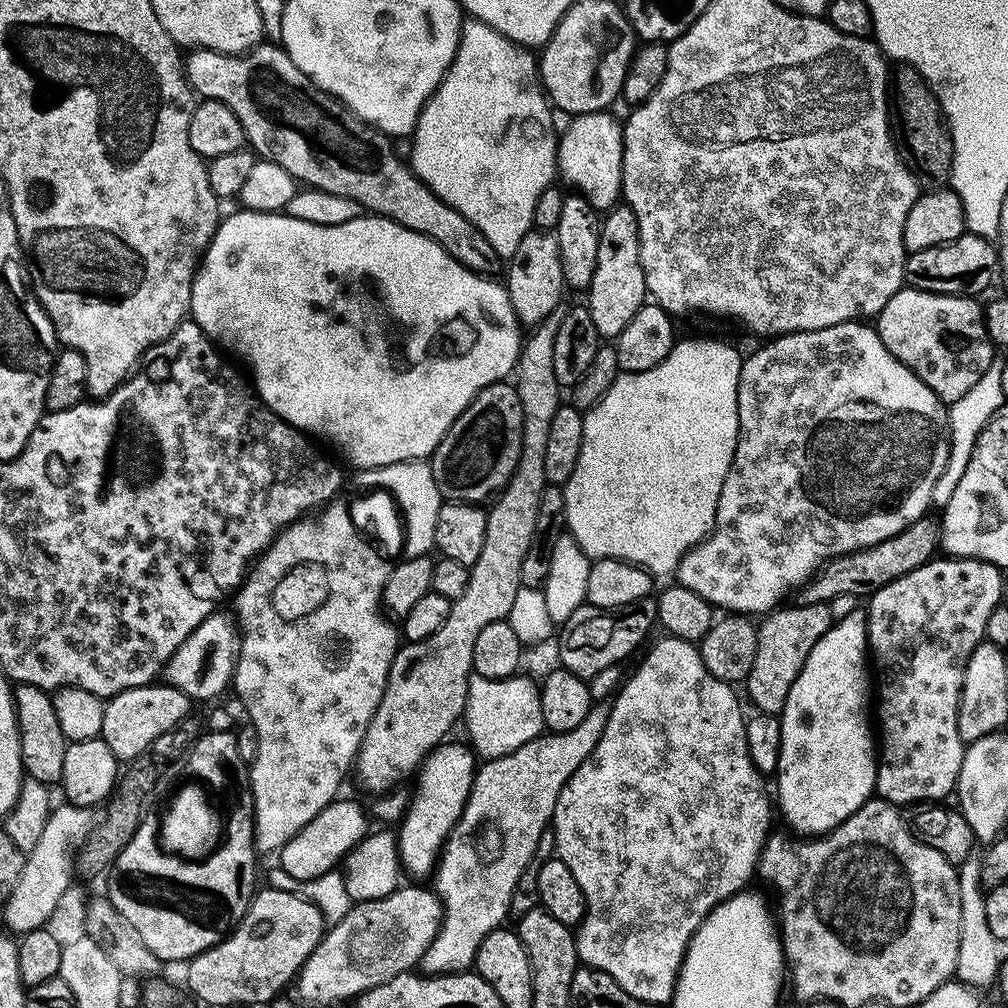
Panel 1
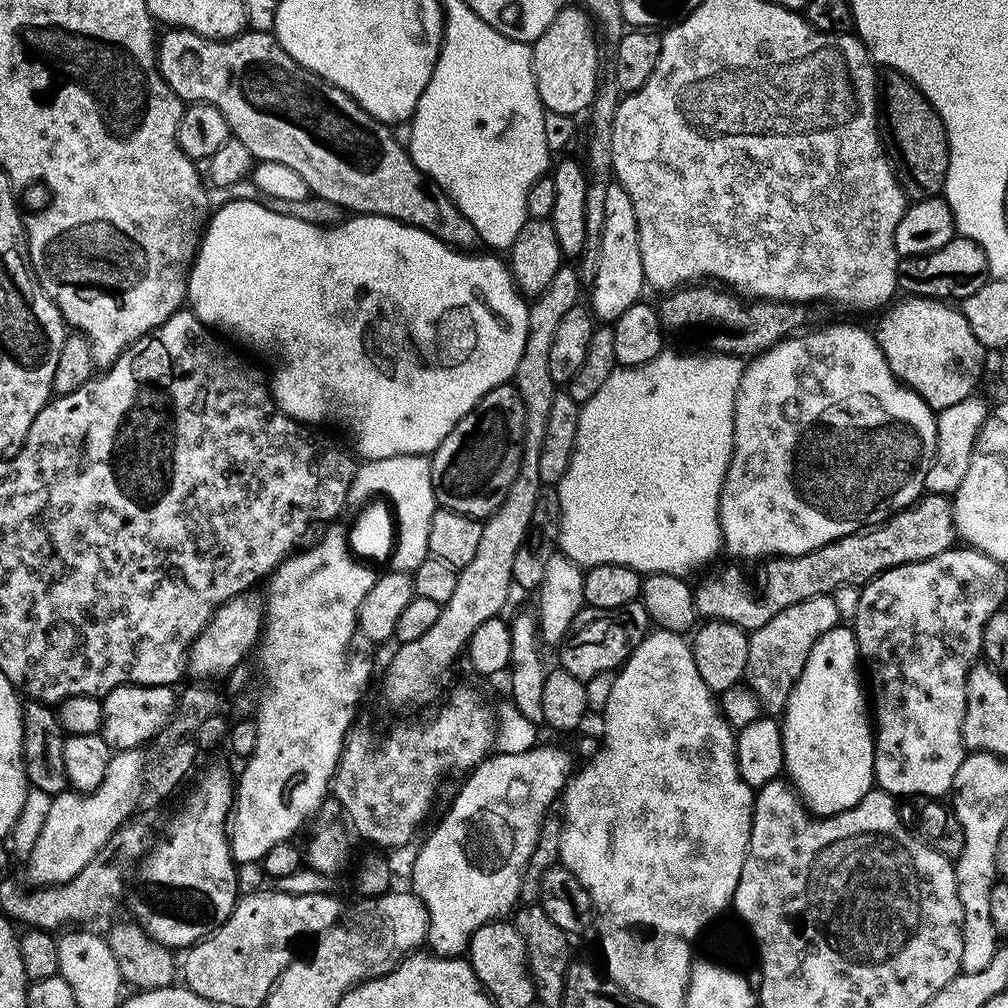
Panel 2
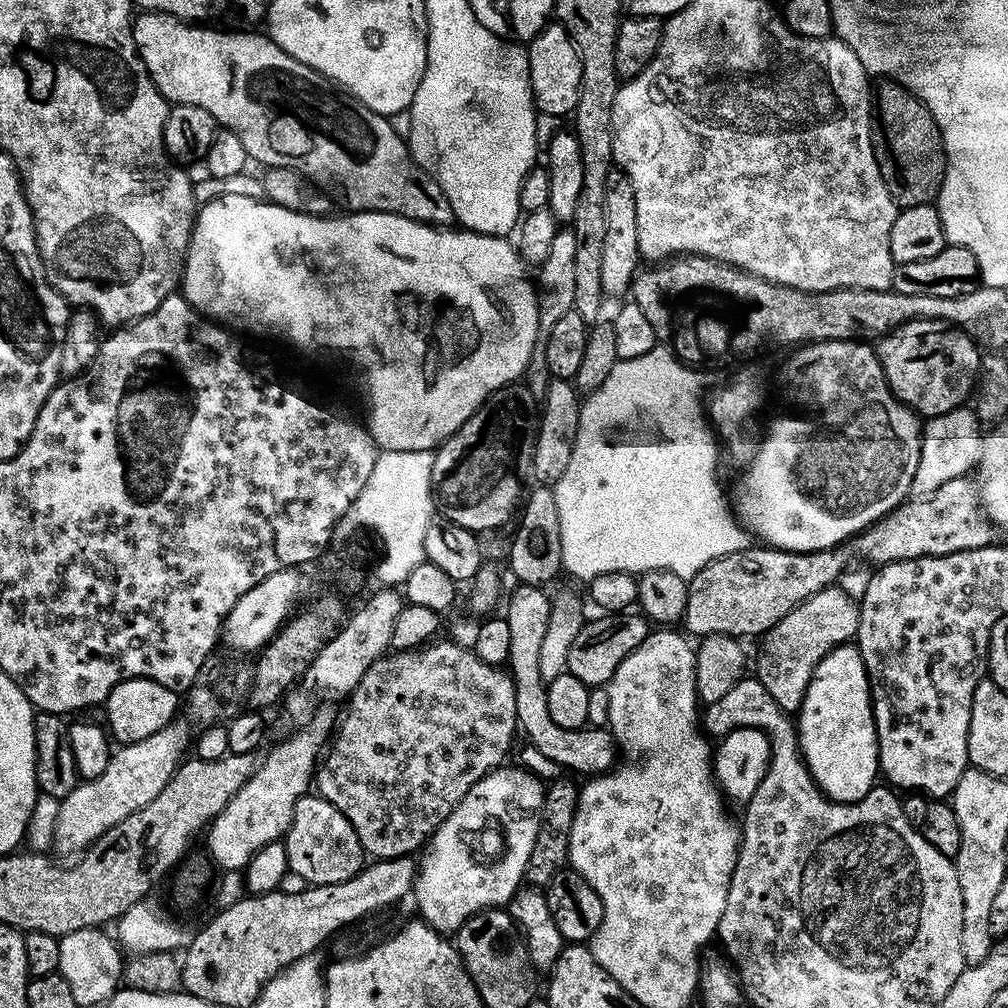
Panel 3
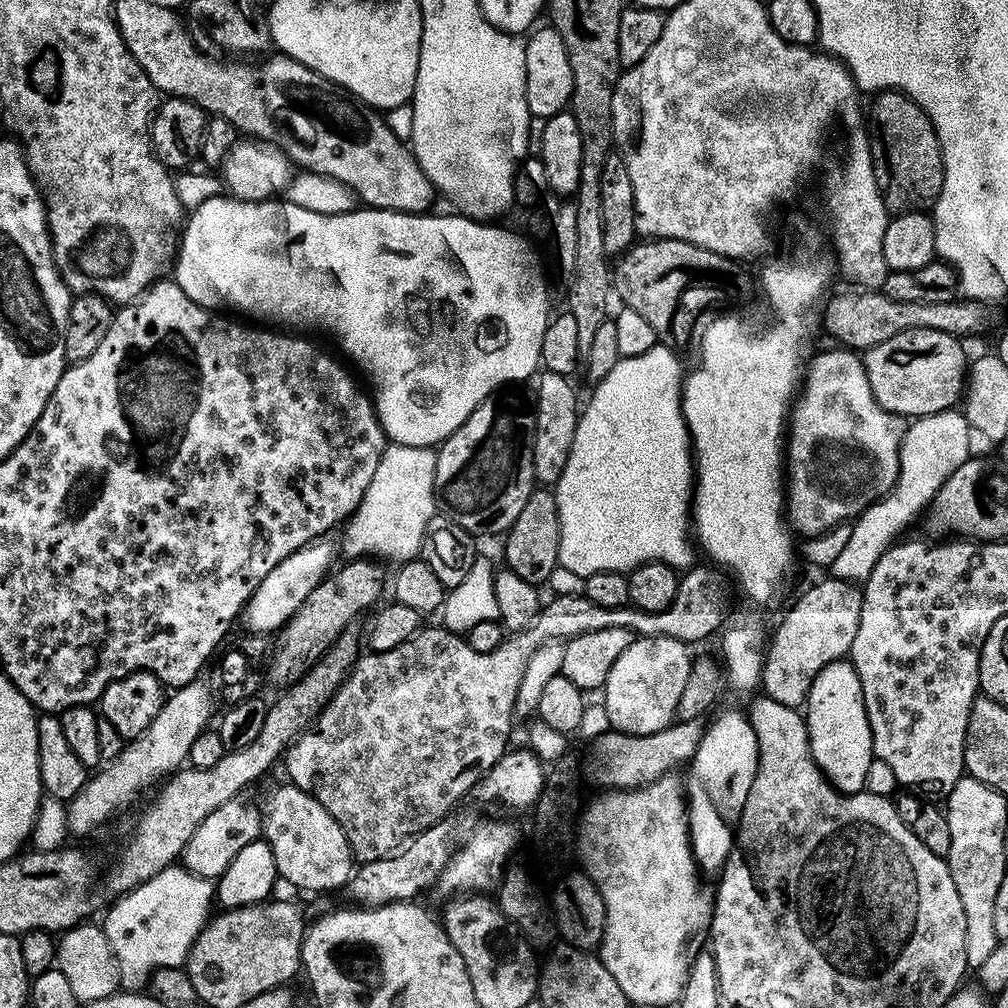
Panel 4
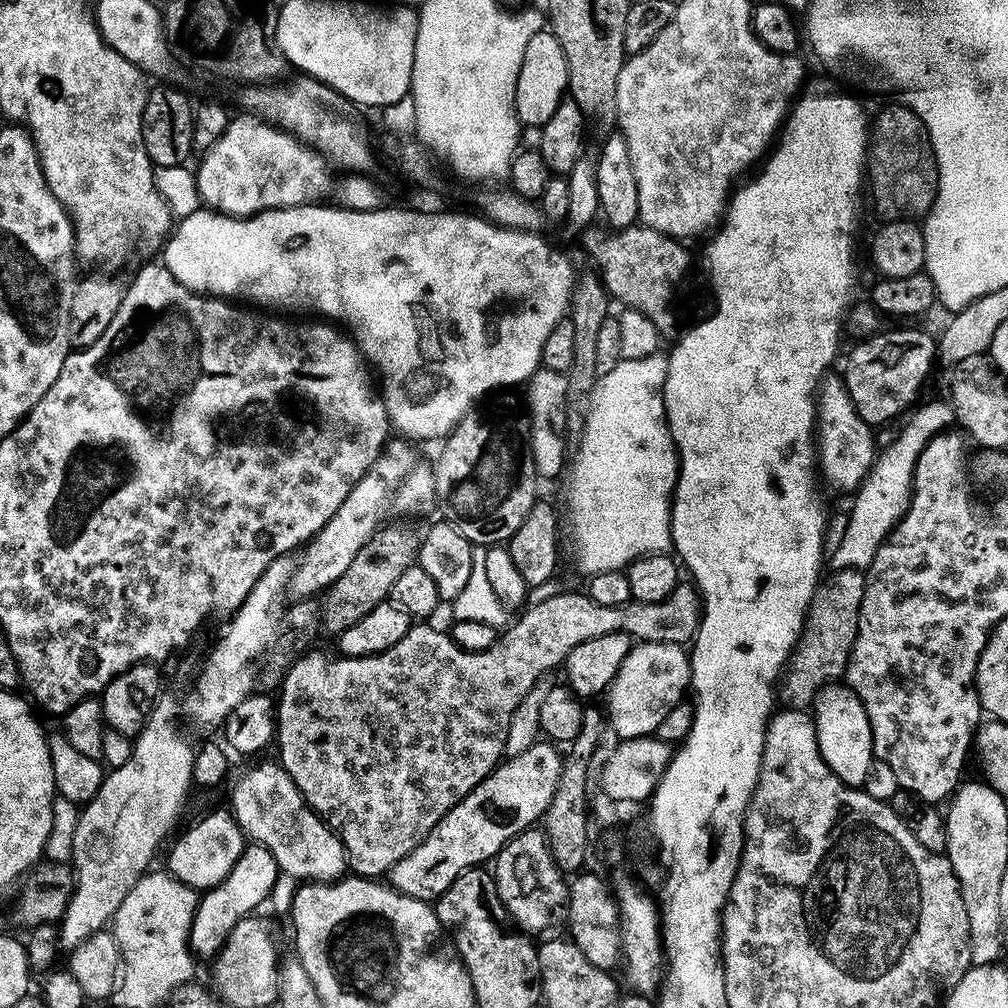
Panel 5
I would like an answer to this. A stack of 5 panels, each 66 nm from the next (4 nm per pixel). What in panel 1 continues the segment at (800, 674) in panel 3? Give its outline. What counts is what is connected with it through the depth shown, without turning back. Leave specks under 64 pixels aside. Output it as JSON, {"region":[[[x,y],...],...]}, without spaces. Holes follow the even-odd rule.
{"region":[[[791,606],[777,607],[759,621],[758,650],[754,654],[754,666],[750,670],[746,687],[748,696],[760,707],[764,714],[779,714],[784,711],[784,703],[790,694],[790,686],[794,678],[798,678],[800,667],[806,662],[810,650],[822,638],[826,621],[819,607]]]}

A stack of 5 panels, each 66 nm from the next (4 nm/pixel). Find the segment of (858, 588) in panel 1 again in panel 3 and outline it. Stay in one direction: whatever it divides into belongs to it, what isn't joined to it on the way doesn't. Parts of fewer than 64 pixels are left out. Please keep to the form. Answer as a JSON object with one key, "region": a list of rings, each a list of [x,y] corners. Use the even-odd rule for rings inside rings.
{"region":[[[959,476],[950,482],[942,482],[938,490],[905,500],[884,519],[835,548],[823,548],[817,552],[783,552],[780,548],[749,546],[702,566],[702,570],[687,581],[682,628],[684,626],[683,631],[692,638],[714,634],[759,638],[779,620],[786,618],[794,606],[833,587],[840,575],[859,561],[856,560],[859,556],[869,560],[864,561],[869,565],[879,566],[922,556],[945,556],[962,550],[986,548],[997,536],[997,529],[980,507],[975,479]]]}

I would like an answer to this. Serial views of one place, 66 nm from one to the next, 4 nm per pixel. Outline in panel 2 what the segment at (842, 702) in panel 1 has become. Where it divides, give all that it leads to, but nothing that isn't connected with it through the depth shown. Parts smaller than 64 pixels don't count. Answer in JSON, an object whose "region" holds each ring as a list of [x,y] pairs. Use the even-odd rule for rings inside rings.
{"region":[[[844,627],[826,630],[826,634],[814,642],[814,650],[810,650],[806,666],[792,687],[788,705],[782,713],[780,737],[784,739],[786,776],[803,800],[804,807],[815,817],[833,816],[850,810],[874,788],[876,742],[874,728],[870,723],[870,708],[866,703],[866,688],[860,685],[862,657],[855,631],[851,627]]]}

